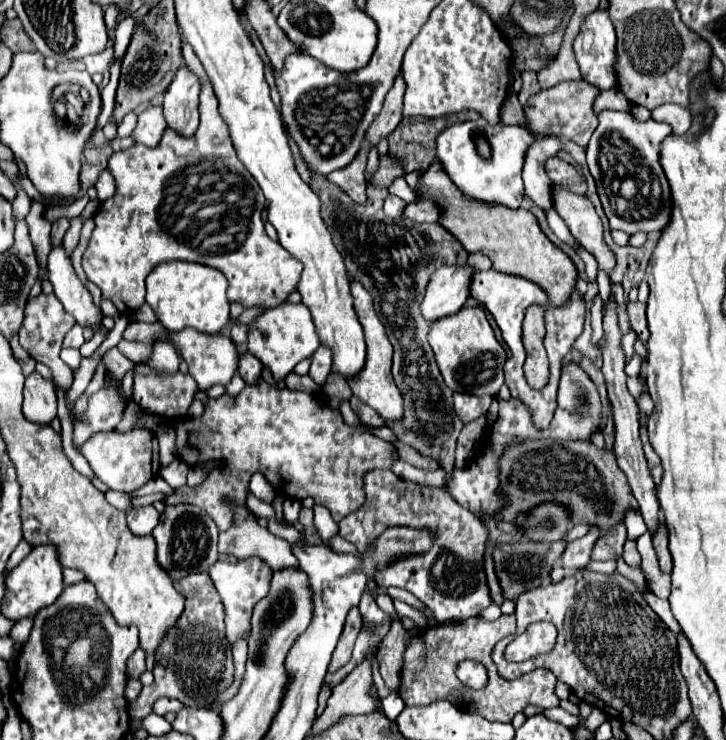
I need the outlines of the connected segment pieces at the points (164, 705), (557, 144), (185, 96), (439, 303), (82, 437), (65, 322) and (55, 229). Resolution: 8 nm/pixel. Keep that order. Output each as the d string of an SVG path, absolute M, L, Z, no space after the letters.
M162 697L162 699L158 699L158 701L154 703L152 711L158 713L158 715L166 715L168 711L180 711L182 707L184 707L184 705L182 705L180 701L176 701L176 699L168 699L168 697Z
M538 137L526 151L522 171L526 195L542 209L552 209L552 181L544 171L544 163L548 157L560 153L562 149L564 145L562 141L558 141L558 137Z
M186 67L178 69L174 81L164 93L164 117L170 129L182 137L192 137L198 129L198 93L200 81Z
M442 267L434 271L428 281L420 313L428 323L434 323L442 317L454 315L470 295L470 277L474 269L464 267Z
M110 387L110 389L100 389L98 393L94 393L94 395L88 399L88 413L86 413L86 415L76 417L74 411L72 411L72 417L74 417L74 445L82 445L82 443L88 441L90 435L94 435L94 433L114 431L116 423L122 419L122 411L124 411L124 403L122 403L122 399L118 397L118 393L116 393L114 387Z
M40 293L38 297L28 299L26 303L26 311L24 311L24 323L20 329L20 345L40 363L48 365L54 373L54 383L56 387L62 387L64 393L70 389L72 385L72 371L70 367L60 359L60 349L62 349L62 339L68 333L68 329L72 329L74 325L74 317L70 317L70 313L66 313L66 309L62 307L62 303L58 301L58 297L54 297L54 293L46 295Z
M58 219L56 223L52 223L52 243L54 245L60 245L68 227L70 227L70 219Z

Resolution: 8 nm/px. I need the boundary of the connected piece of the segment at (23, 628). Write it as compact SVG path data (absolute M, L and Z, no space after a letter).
M22 619L22 621L16 621L16 623L14 623L14 627L10 629L8 635L10 635L16 643L22 645L22 643L28 639L30 629L32 629L32 619Z

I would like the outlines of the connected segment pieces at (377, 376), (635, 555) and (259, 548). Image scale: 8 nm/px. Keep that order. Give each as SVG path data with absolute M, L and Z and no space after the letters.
M352 281L350 283L350 293L354 297L354 307L356 307L356 315L360 319L360 325L364 327L364 337L366 337L366 365L362 367L362 373L358 373L358 377L354 377L354 381L350 383L352 393L358 395L366 405L370 405L372 409L376 409L380 413L380 417L384 421L394 421L394 419L402 419L402 395L398 391L398 387L394 385L390 367L392 367L392 345L386 337L384 325L380 323L374 305L372 305L372 297L370 293L362 287L362 283Z
M628 539L628 541L626 541L622 557L624 557L624 561L626 561L630 567L640 567L640 553L638 553L636 543L634 543L632 539Z
M234 507L232 529L219 533L218 552L234 555L238 559L258 557L272 571L298 565L296 557L292 555L290 543L260 527L256 523L256 517L242 507Z

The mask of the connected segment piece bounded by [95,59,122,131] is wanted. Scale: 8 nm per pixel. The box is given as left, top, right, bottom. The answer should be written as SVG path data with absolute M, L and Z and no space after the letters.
M122 59L115 62L110 67L110 74L111 74L110 81L101 90L102 111L98 117L95 131L102 129L107 124L107 122L111 119L114 110L116 90L120 79L121 63L122 63Z

